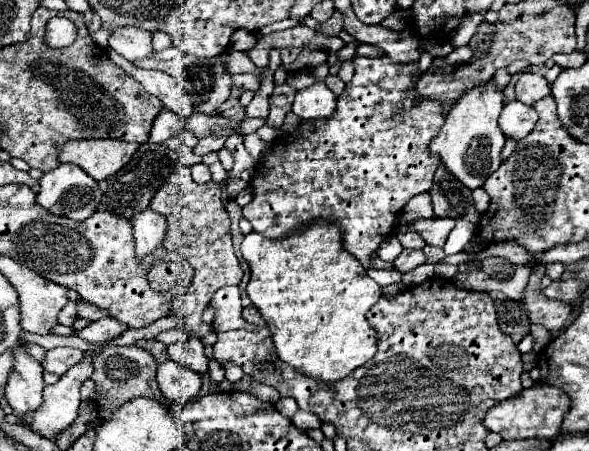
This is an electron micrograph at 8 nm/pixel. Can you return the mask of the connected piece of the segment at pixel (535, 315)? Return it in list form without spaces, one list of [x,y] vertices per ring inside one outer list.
[[[540,264],[532,269],[520,305],[524,307],[532,323],[540,323],[550,333],[556,333],[566,325],[572,313],[572,305],[556,299],[548,299],[544,293],[541,293],[540,286],[544,275],[546,275],[545,265]]]

